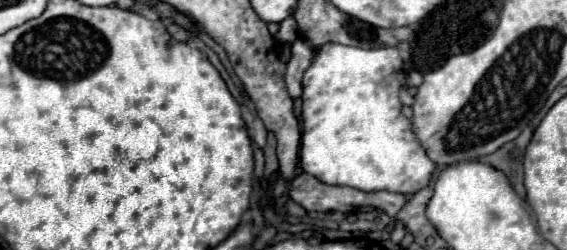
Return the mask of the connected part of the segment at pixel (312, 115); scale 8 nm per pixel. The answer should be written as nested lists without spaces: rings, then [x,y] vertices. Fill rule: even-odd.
[[[326,44],[322,46],[316,56],[312,66],[306,70],[304,74],[304,92],[302,92],[302,150],[300,150],[300,164],[304,168],[304,172],[316,176],[318,180],[322,180],[324,184],[340,184],[340,186],[352,186],[364,192],[374,192],[374,190],[390,190],[390,192],[404,192],[404,194],[416,194],[420,188],[428,186],[436,164],[426,156],[424,148],[420,146],[420,142],[416,140],[412,126],[408,122],[408,118],[402,116],[402,102],[398,100],[398,92],[404,88],[406,82],[406,70],[404,70],[404,62],[398,54],[396,48],[354,48],[354,46],[344,46],[344,44]]]

